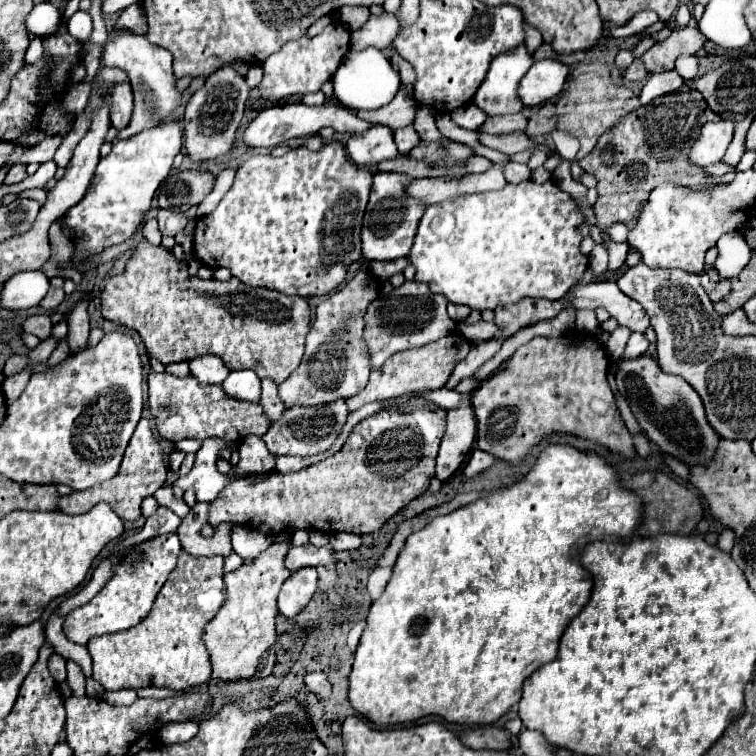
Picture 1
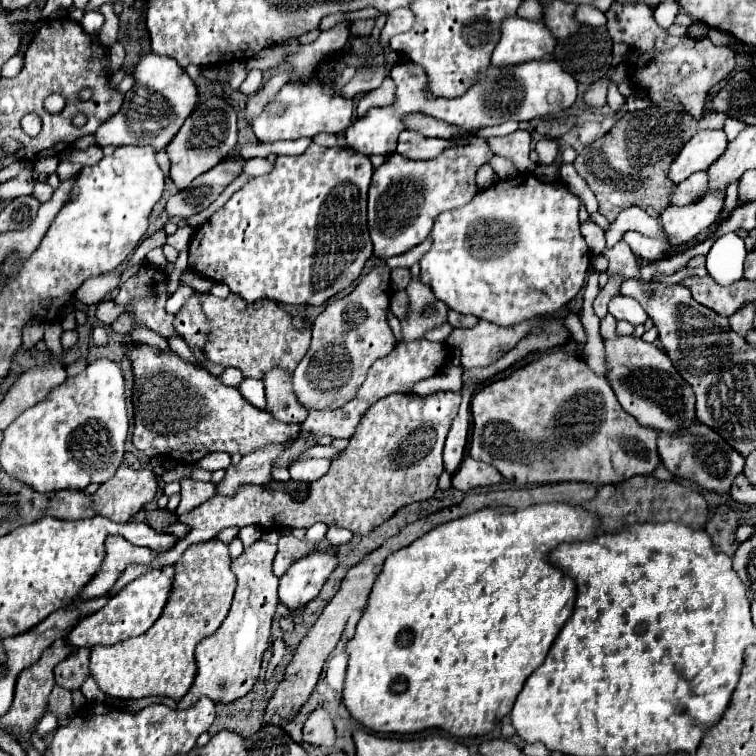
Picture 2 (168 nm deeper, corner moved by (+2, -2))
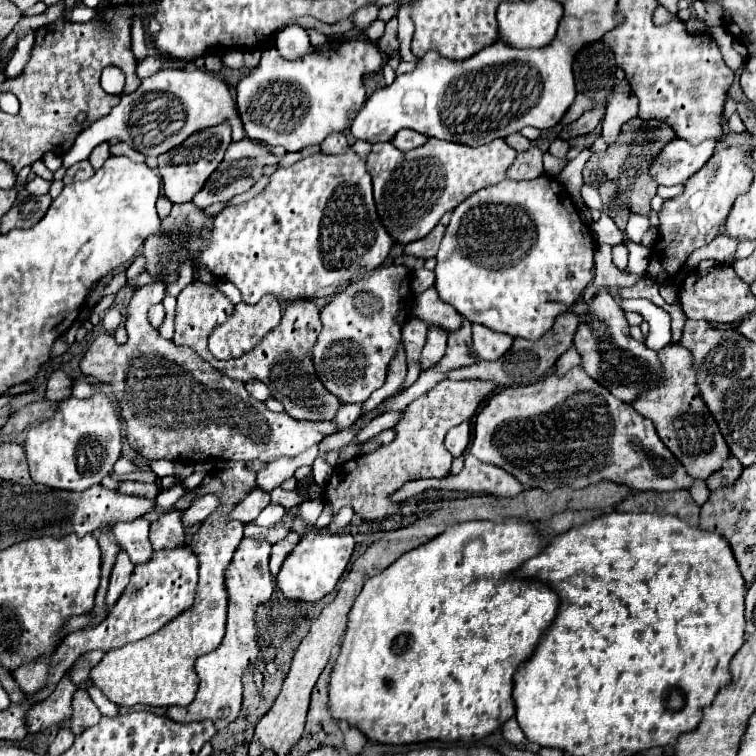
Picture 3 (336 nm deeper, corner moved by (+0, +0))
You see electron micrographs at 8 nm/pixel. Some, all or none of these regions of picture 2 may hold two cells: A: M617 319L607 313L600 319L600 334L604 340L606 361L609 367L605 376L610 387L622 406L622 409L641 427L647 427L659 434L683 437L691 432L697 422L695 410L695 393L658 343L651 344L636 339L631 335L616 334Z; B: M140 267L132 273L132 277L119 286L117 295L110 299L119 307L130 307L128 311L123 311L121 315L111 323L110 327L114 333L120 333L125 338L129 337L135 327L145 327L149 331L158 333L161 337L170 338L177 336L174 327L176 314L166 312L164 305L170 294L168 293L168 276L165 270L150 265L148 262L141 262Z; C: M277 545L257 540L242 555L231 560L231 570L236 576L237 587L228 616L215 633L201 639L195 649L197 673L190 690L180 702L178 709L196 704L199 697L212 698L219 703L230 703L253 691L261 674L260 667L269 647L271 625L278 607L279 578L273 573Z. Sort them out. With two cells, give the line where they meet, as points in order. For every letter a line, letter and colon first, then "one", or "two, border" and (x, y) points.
A: one
B: one
C: one

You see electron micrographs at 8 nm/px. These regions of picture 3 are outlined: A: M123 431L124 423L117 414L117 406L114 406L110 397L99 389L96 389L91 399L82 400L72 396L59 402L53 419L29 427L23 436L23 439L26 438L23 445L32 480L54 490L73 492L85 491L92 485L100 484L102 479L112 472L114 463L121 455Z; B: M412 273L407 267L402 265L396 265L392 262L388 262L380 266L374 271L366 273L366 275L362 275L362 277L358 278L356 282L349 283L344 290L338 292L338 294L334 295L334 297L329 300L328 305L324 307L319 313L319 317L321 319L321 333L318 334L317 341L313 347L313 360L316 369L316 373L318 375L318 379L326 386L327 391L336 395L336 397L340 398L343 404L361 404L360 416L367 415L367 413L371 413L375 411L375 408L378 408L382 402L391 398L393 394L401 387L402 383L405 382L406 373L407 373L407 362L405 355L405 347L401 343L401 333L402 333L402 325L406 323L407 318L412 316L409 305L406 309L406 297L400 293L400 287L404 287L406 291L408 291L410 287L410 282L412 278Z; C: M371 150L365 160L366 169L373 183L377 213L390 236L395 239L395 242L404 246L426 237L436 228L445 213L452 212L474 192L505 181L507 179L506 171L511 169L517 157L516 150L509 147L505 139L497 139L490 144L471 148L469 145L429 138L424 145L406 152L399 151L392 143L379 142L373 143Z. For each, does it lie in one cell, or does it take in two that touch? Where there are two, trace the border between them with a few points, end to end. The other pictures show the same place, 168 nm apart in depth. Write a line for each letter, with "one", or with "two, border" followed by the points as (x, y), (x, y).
A: one
B: two, border (401, 343), (389, 362), (384, 382), (361, 404)
C: one

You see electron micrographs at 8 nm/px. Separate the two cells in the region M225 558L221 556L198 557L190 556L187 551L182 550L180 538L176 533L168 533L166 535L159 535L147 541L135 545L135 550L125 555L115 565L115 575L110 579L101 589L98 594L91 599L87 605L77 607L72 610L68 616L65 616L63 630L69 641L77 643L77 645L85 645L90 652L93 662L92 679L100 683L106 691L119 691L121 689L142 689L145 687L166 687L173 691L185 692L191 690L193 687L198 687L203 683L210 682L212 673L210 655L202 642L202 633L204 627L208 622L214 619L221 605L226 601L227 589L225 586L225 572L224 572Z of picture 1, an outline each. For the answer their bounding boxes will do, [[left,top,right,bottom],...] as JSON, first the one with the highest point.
[[63,533,181,646],[87,550,227,693]]

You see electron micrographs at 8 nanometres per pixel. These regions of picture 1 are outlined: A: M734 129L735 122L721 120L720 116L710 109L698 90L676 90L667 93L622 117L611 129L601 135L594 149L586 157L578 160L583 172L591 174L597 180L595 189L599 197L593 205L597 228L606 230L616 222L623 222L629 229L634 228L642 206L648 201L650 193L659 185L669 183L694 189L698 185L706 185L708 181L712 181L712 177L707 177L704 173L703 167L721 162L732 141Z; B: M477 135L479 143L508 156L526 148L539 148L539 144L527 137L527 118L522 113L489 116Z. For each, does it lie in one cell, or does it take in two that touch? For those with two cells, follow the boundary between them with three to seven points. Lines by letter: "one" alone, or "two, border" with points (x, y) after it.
A: two, border (720, 120), (707, 122), (699, 130), (699, 135), (689, 149), (687, 158), (702, 168)
B: two, border (478, 132), (497, 135), (522, 133), (526, 136)

